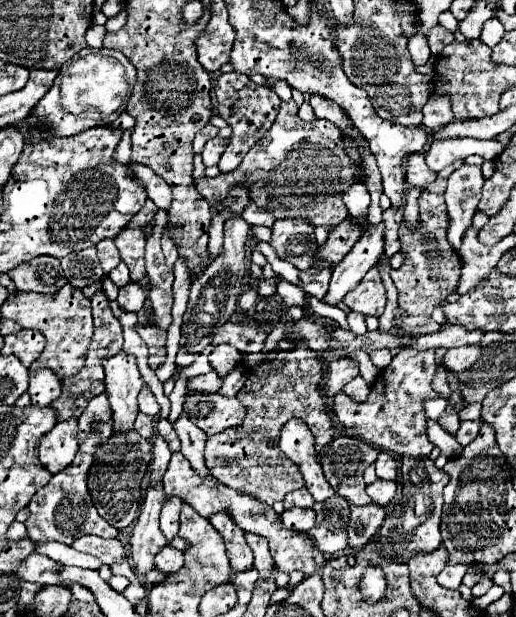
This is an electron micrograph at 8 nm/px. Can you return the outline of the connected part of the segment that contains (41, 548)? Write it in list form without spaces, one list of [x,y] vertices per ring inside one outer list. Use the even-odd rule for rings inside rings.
[[[35,542],[35,551],[56,562],[64,562],[64,564],[70,564],[70,566],[80,566],[80,568],[92,568],[92,570],[98,570],[102,566],[102,562],[90,554],[84,554],[84,552],[76,552],[72,546],[64,546],[64,544],[58,544],[58,542]]]

